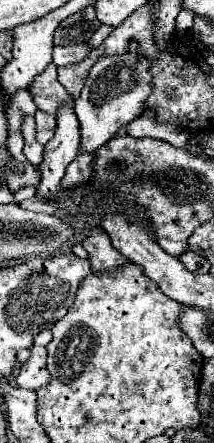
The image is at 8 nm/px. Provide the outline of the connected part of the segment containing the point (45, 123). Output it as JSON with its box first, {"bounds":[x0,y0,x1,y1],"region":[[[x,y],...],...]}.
{"bounds":[34,110,56,145],"region":[[[40,110],[36,111],[34,119],[36,119],[36,139],[38,139],[38,143],[46,145],[54,136],[56,122],[51,122],[51,116],[44,116]]]}

